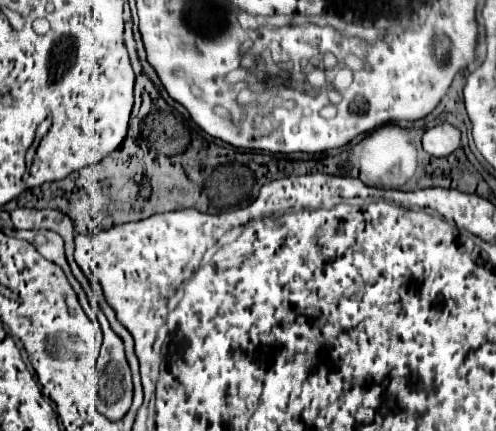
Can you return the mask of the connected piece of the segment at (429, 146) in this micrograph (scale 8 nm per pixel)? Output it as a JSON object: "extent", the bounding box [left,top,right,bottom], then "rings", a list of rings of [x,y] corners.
{"extent":[423,122,461,156],"rings":[[[447,122],[429,128],[423,136],[423,148],[431,156],[449,156],[459,146],[461,146],[461,132]]]}

